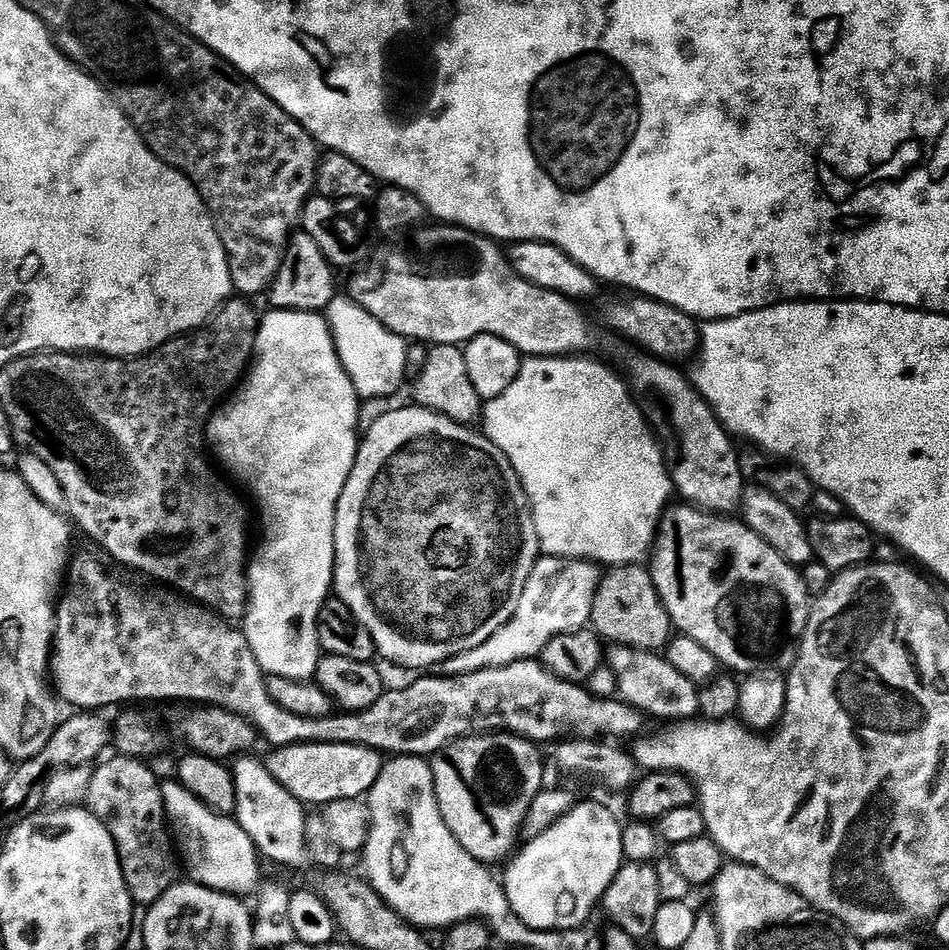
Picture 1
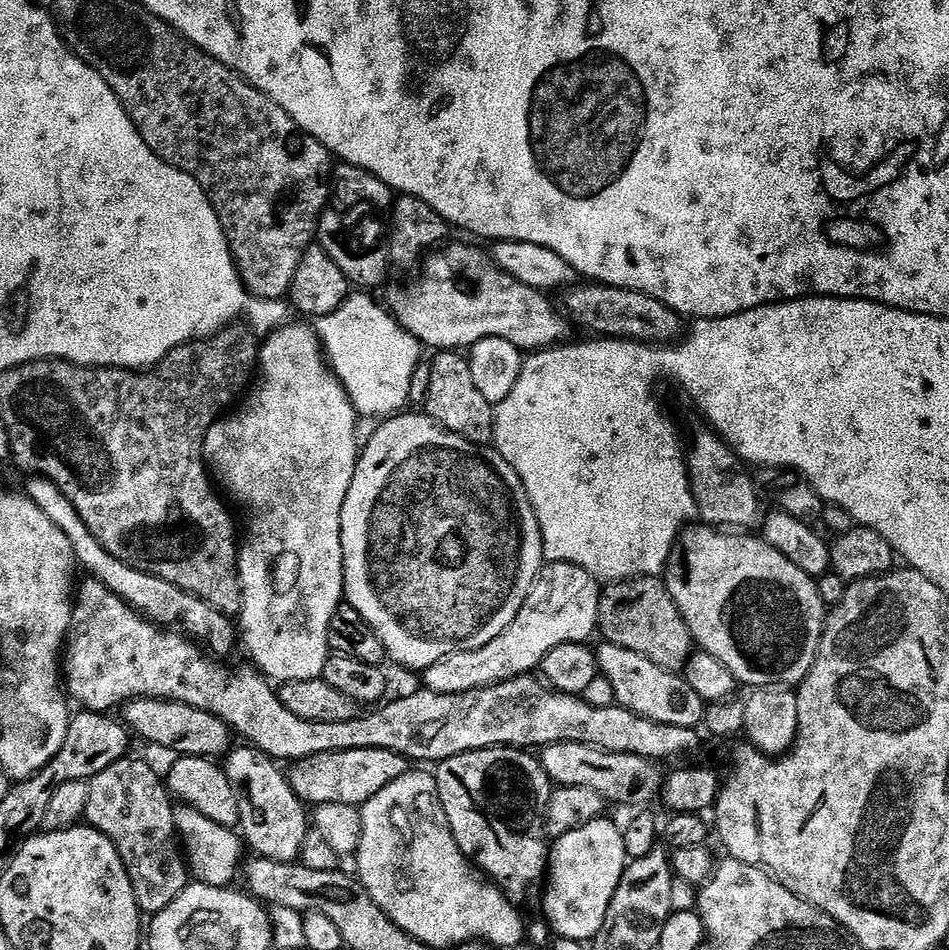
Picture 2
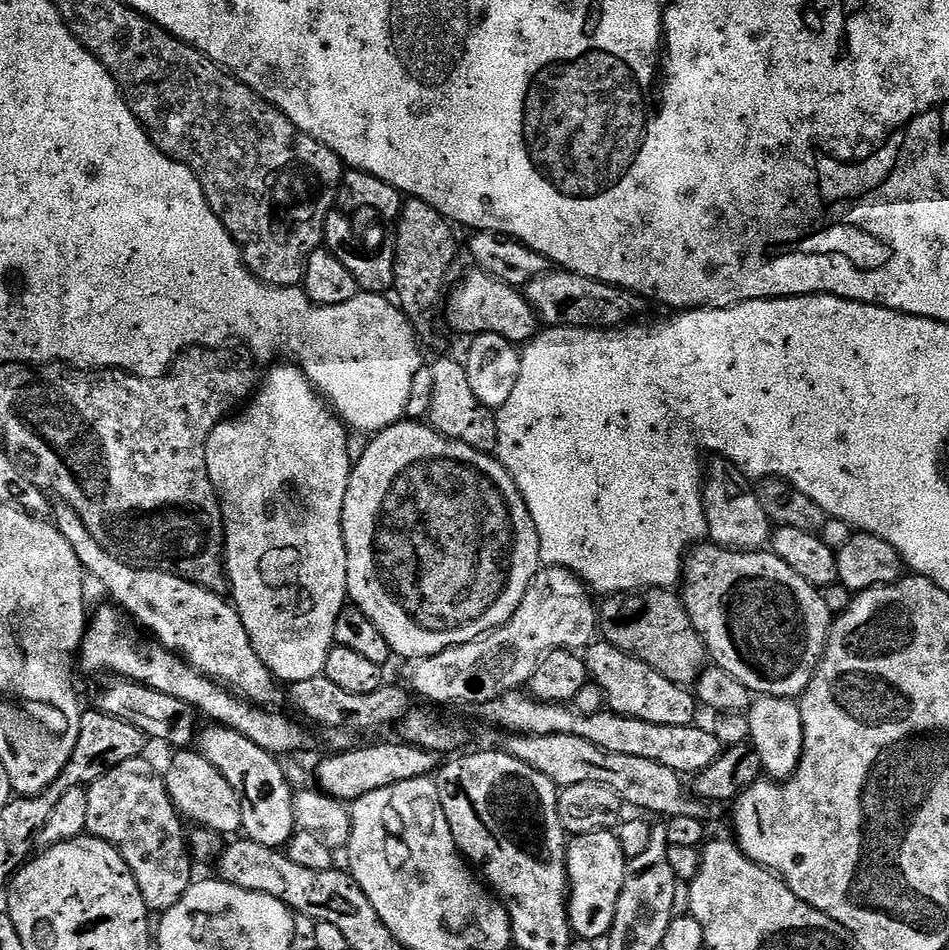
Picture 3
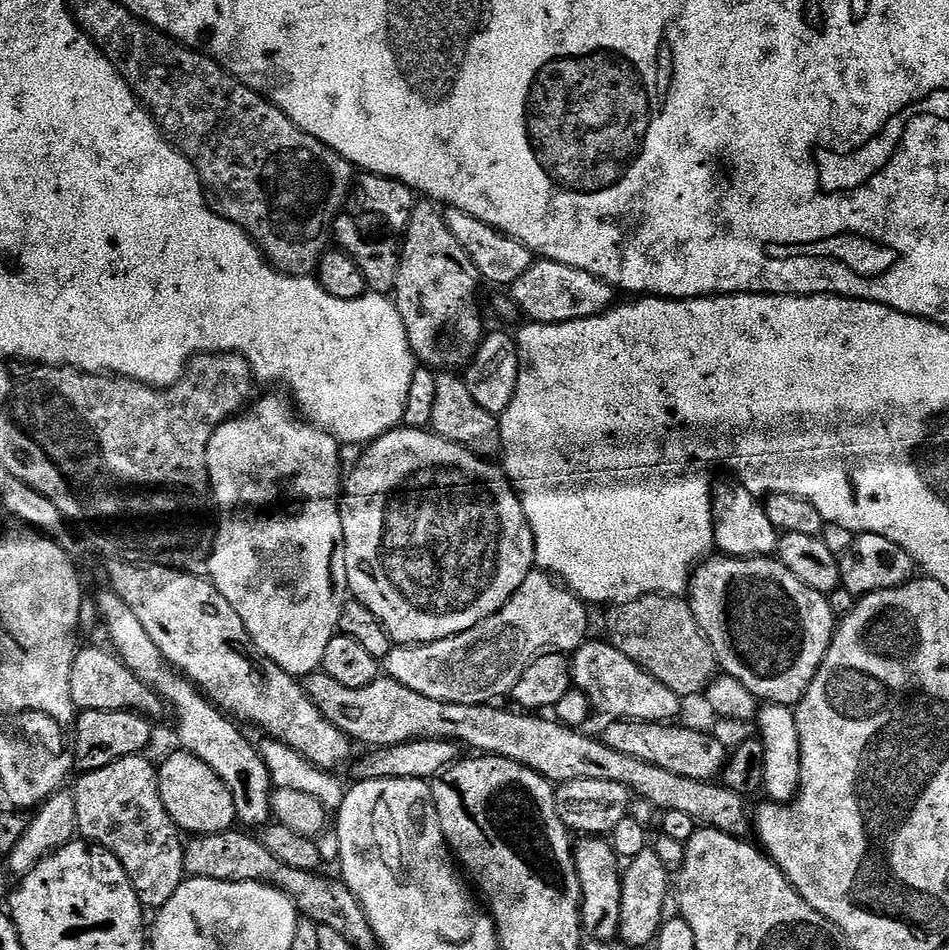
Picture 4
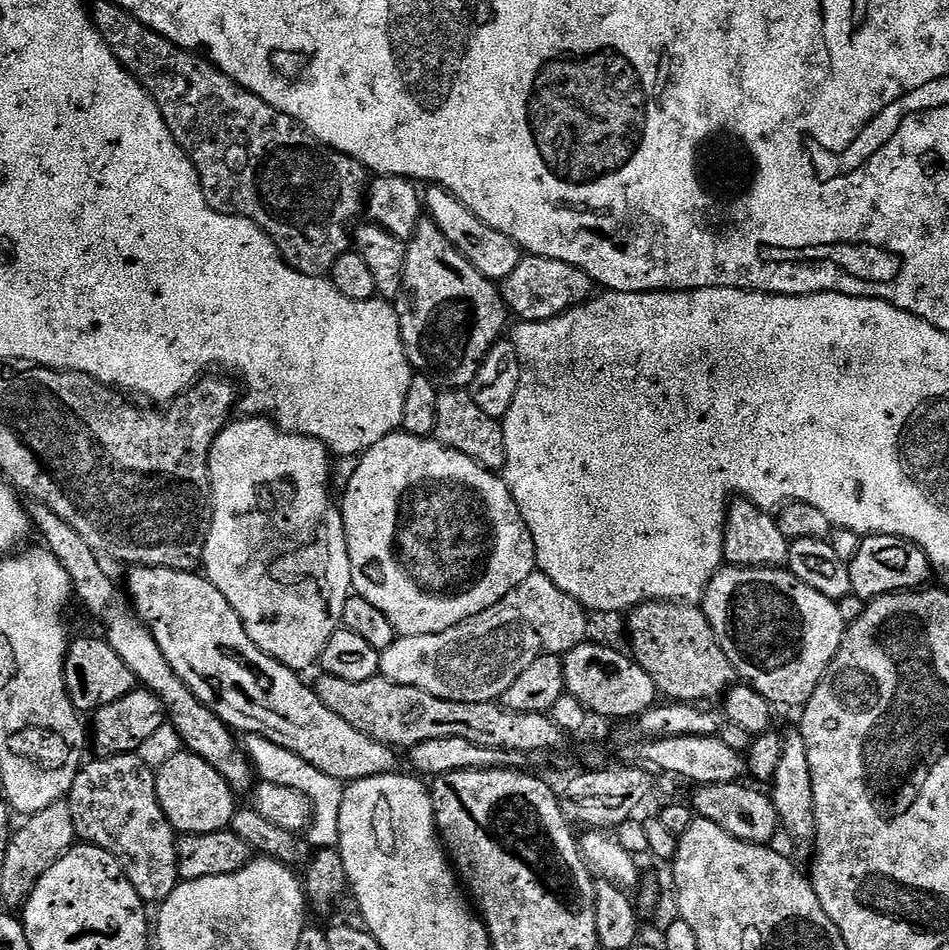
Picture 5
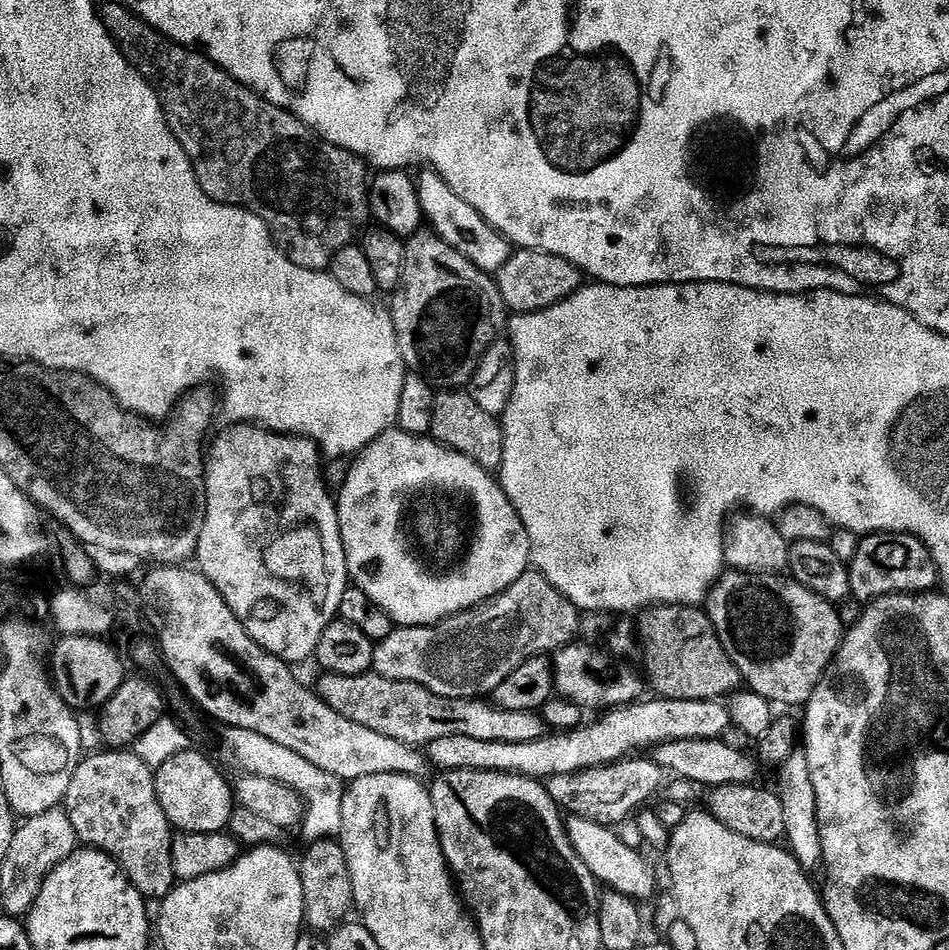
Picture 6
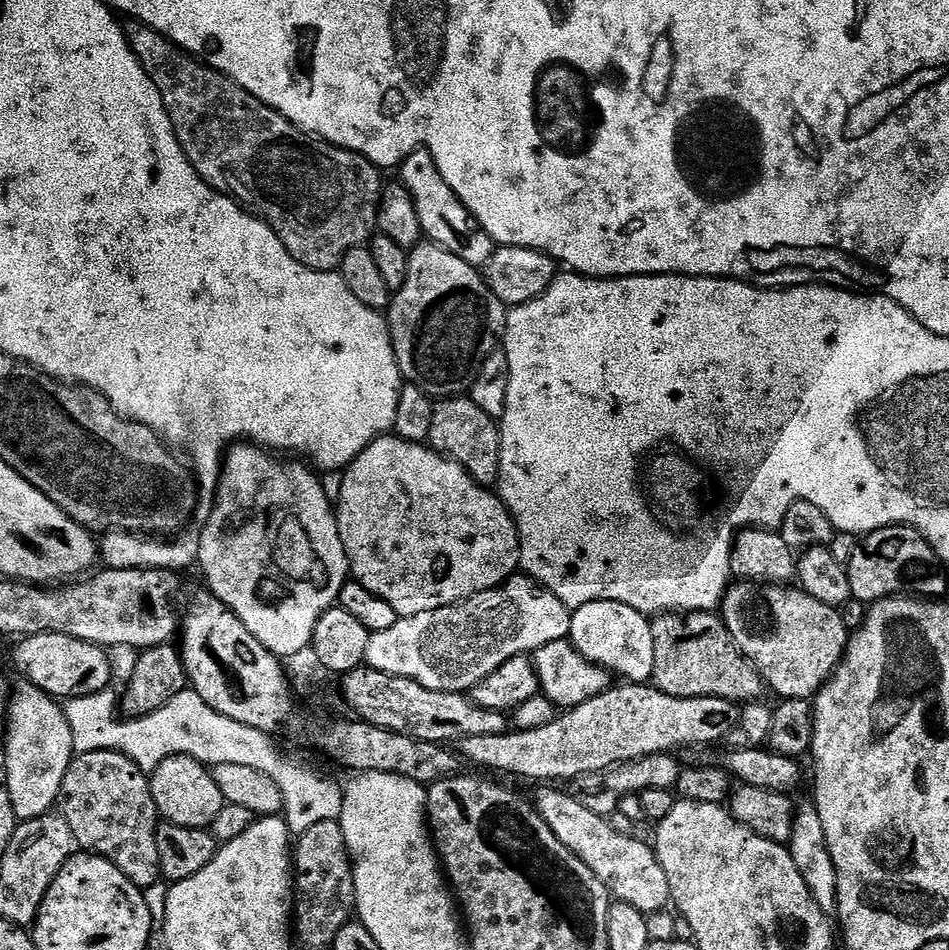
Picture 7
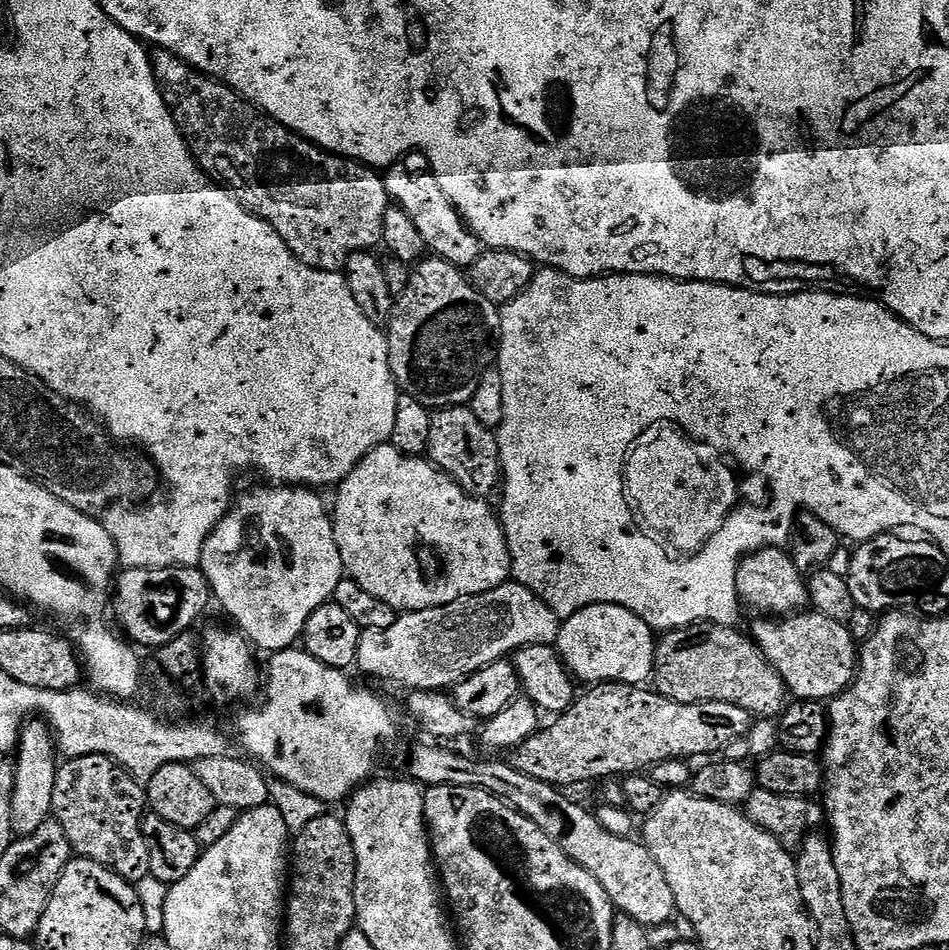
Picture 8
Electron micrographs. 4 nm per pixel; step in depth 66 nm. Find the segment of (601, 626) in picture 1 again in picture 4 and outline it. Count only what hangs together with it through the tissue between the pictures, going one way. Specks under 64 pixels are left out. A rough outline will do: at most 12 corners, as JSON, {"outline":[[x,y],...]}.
{"outline":[[687,599],[607,609],[610,643],[681,698],[718,675]]}

